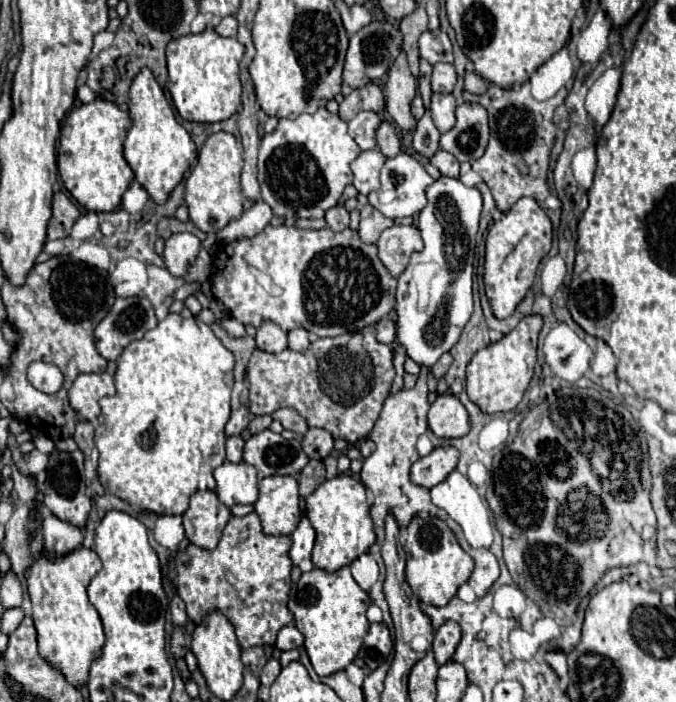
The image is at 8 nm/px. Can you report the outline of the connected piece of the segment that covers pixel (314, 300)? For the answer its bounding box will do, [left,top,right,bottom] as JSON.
[211,226,397,336]

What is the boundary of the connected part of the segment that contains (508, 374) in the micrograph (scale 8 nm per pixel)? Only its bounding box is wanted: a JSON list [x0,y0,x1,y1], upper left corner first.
[467,314,543,414]

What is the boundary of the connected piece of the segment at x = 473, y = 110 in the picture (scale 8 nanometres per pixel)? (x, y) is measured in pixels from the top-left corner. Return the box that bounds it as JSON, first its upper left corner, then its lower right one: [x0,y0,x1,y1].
[439,104,489,162]

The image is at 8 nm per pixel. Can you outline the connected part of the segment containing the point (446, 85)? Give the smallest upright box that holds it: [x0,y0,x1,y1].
[431,64,457,94]

